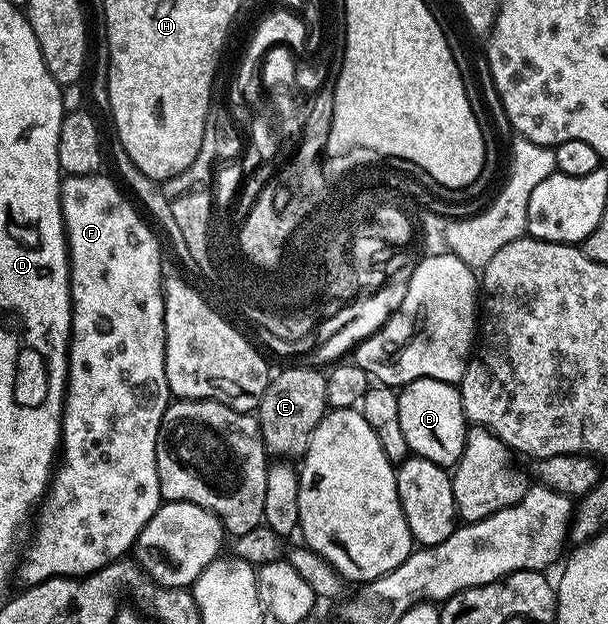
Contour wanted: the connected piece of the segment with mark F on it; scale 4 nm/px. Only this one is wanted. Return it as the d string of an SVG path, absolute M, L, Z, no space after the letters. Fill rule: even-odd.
M106 173L92 175L66 175L60 189L60 205L66 226L66 249L70 252L70 300L72 301L72 321L70 322L70 352L68 353L68 373L66 374L66 400L62 410L62 445L60 462L50 480L50 488L46 496L36 508L36 518L33 520L34 536L30 544L20 555L16 567L17 578L23 579L23 584L39 583L65 575L90 575L99 571L109 563L117 563L122 555L131 550L138 539L140 529L152 521L152 513L162 506L164 500L160 493L160 477L156 473L156 441L160 433L160 421L166 408L172 402L168 377L164 369L166 356L166 334L164 333L164 297L162 296L162 251L158 248L158 239L154 236L155 228L145 218L138 216L139 208L133 202L122 196L123 188L117 182L106 176Z

